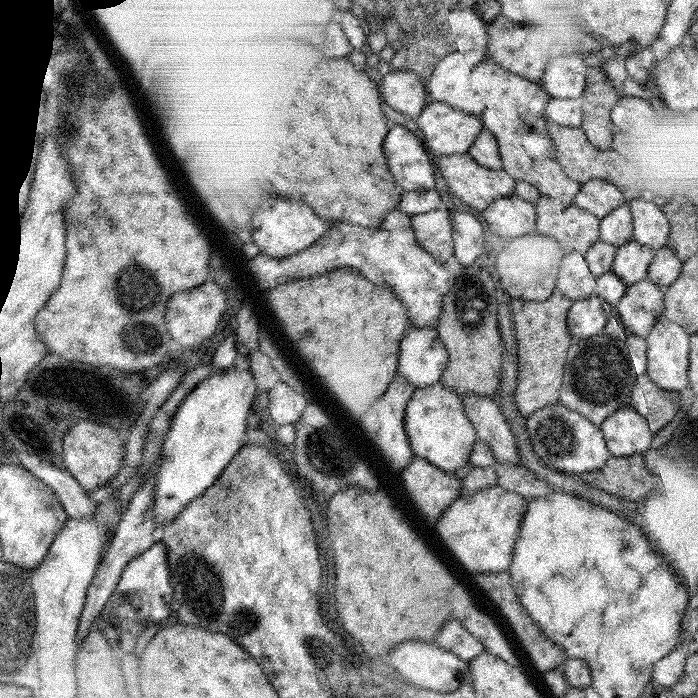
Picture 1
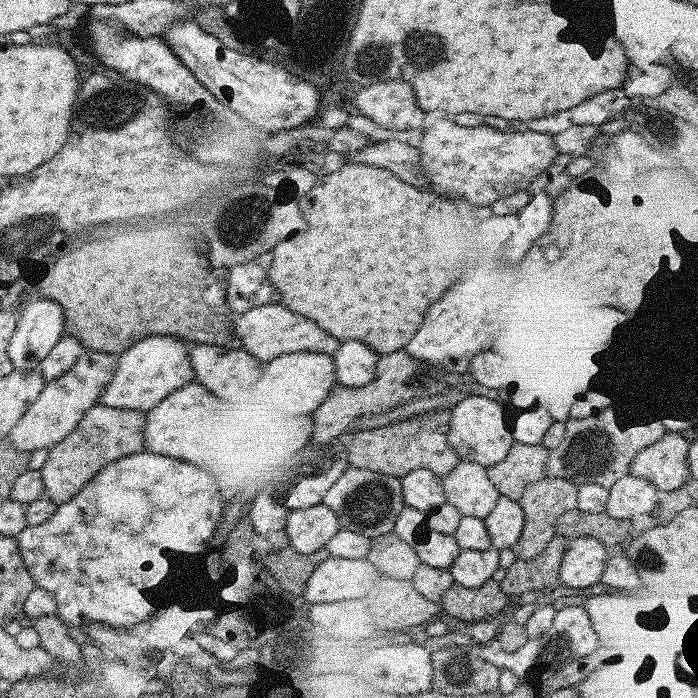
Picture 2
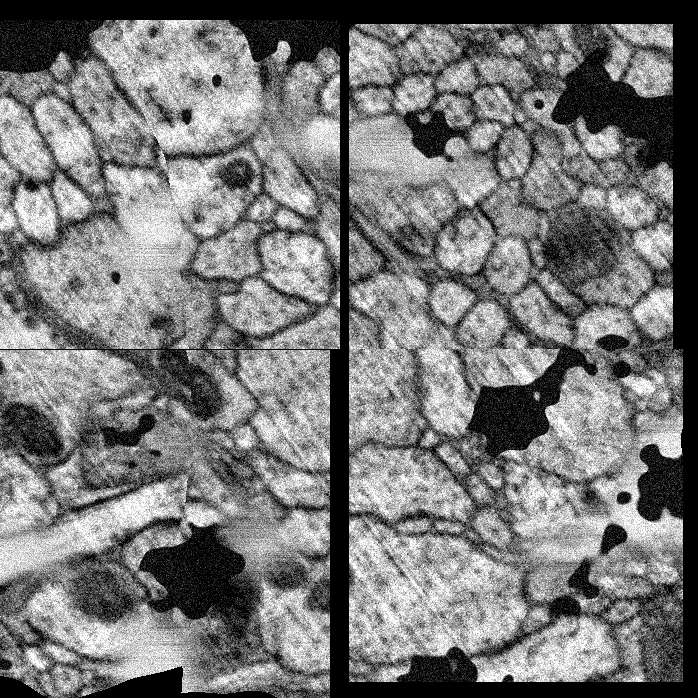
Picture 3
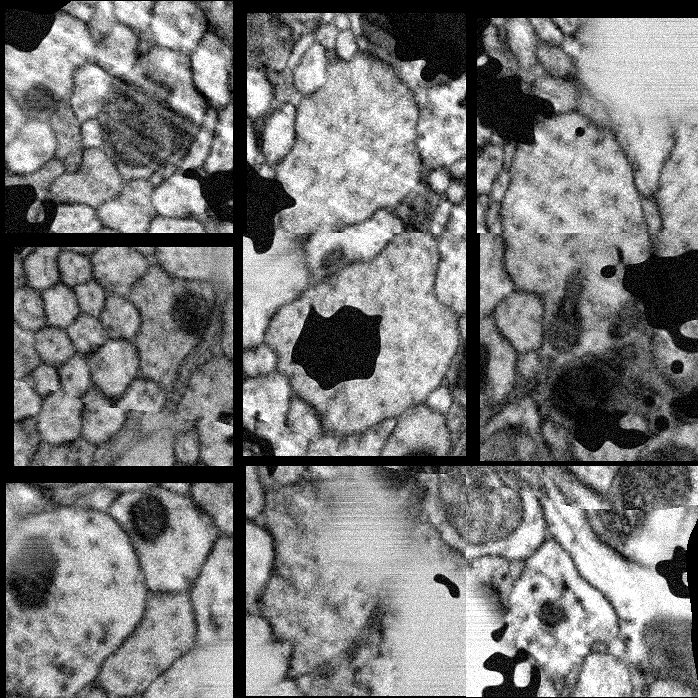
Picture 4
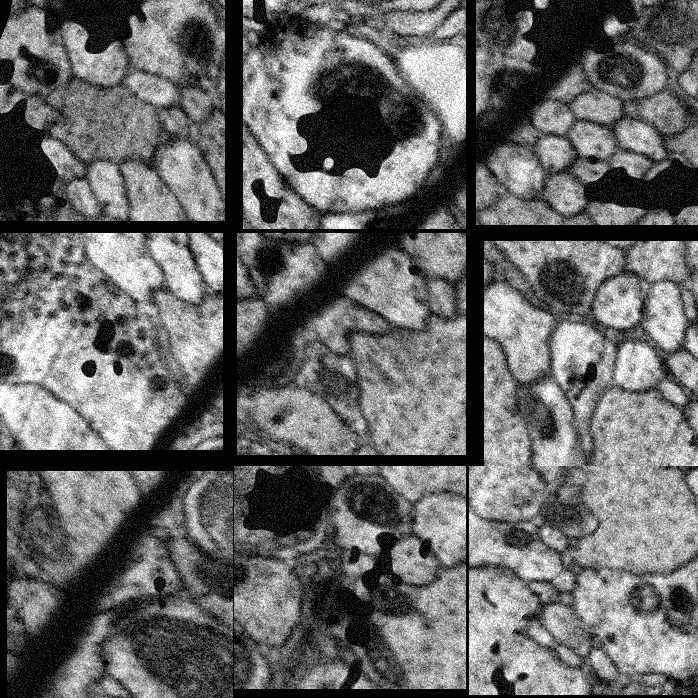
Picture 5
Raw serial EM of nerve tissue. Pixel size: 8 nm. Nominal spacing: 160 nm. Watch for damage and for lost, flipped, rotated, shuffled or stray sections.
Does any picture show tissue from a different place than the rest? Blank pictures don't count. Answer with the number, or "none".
none

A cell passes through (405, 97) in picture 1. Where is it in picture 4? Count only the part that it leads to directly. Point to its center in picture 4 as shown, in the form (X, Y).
(255, 92)

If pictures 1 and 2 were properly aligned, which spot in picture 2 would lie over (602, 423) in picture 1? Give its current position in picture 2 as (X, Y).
(318, 501)

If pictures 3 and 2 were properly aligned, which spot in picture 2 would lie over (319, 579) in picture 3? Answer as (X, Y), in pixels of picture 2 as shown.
(401, 73)

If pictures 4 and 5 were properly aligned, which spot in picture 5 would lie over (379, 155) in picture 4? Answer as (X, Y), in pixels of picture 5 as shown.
(617, 539)

